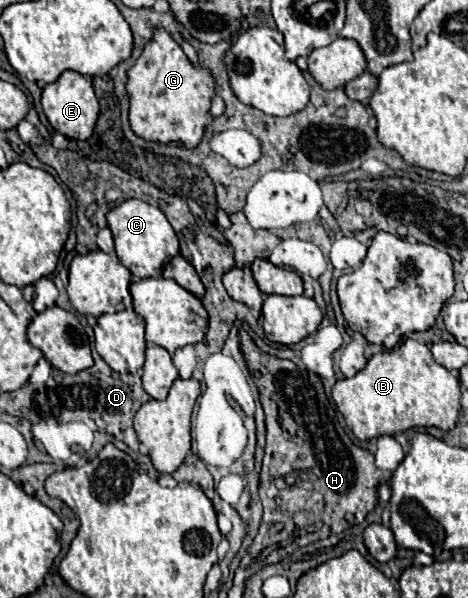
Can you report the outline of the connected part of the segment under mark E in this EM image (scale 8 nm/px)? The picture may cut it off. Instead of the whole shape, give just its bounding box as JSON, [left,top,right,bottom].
[41,70,99,140]

